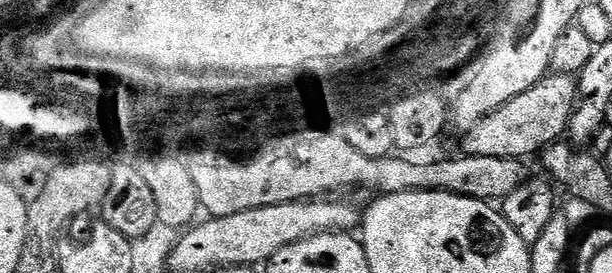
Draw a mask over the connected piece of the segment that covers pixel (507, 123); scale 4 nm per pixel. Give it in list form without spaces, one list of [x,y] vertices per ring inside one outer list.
[[[549,73],[527,93],[508,99],[500,107],[481,116],[468,128],[464,150],[471,155],[524,160],[524,155],[544,152],[550,143],[560,140],[568,132],[569,121],[577,106],[577,82],[569,73]]]

